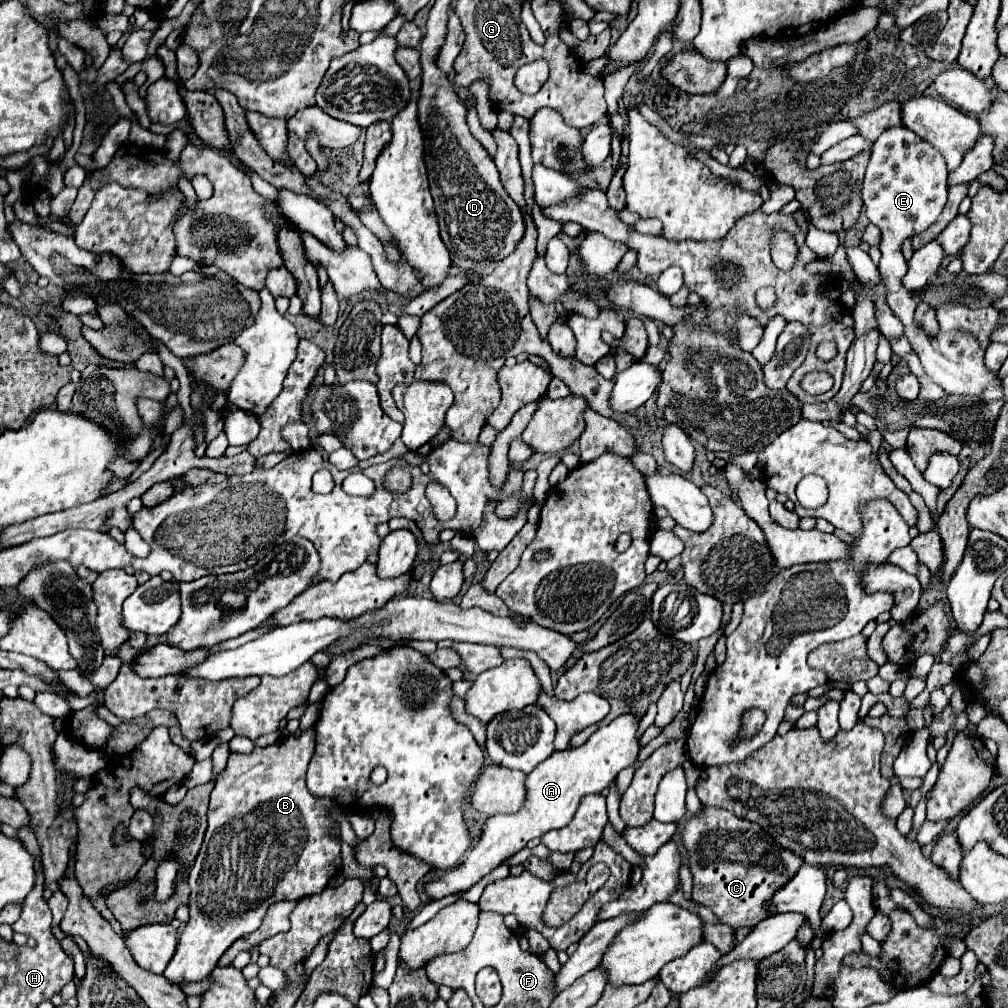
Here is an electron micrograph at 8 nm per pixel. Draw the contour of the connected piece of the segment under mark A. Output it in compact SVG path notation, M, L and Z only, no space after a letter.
M623 713L621 717L615 717L609 725L599 727L581 747L553 751L551 757L541 761L541 765L537 765L527 775L525 807L513 815L489 817L483 827L483 835L479 843L467 851L459 867L455 867L453 871L447 871L441 879L435 879L433 883L429 883L425 887L427 895L433 899L441 899L457 891L467 891L491 869L499 867L505 859L509 859L513 853L523 849L529 839L543 837L551 829L561 829L569 825L581 797L601 793L613 783L613 779L617 777L621 769L633 767L637 763L637 755L641 751L641 741L637 737L639 721L641 719L633 717L633 713Z

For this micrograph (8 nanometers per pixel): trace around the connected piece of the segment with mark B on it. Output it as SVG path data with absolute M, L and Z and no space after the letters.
M307 729L307 731L301 731L299 737L289 735L281 743L275 743L275 745L269 745L269 747L263 747L263 749L255 747L255 751L251 755L231 753L225 771L217 777L217 783L215 783L215 787L211 791L211 801L209 801L209 811L207 811L209 827L207 827L207 833L205 833L205 841L201 845L201 853L197 855L193 867L189 869L189 877L187 877L187 883L189 883L189 889L191 889L191 893L189 893L189 921L187 921L187 925L181 931L175 957L171 959L171 963L167 965L167 969L163 973L167 981L173 981L173 985L181 987L181 983L199 983L205 977L209 977L211 971L215 969L219 957L229 949L229 945L233 941L237 941L239 937L259 929L269 905L273 905L277 901L285 901L285 899L293 901L293 899L301 899L301 897L307 897L307 895L313 895L313 893L321 893L327 887L327 881L341 871L341 853L339 853L341 849L339 849L339 843L329 837L329 831L335 825L329 819L329 809L331 809L333 801L331 799L317 799L305 787L305 771L307 771L311 755L313 755L313 749L315 749L315 731Z

